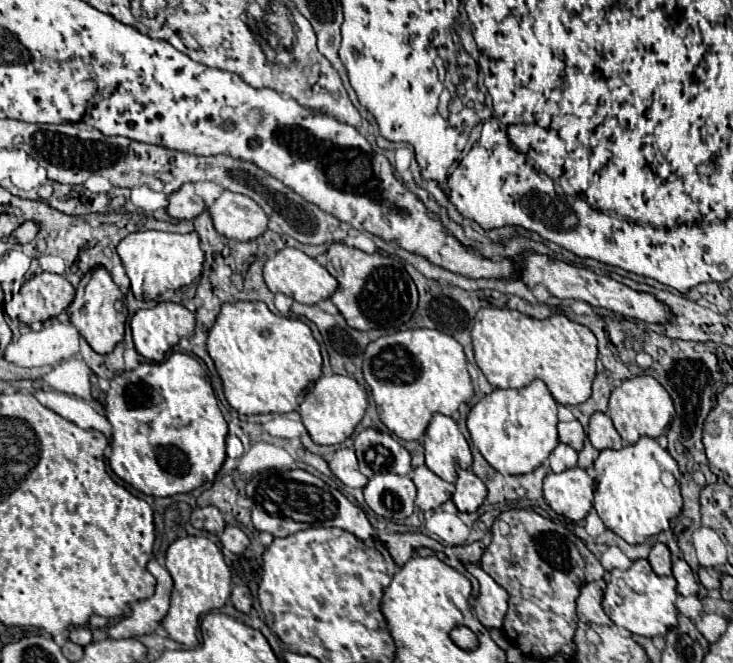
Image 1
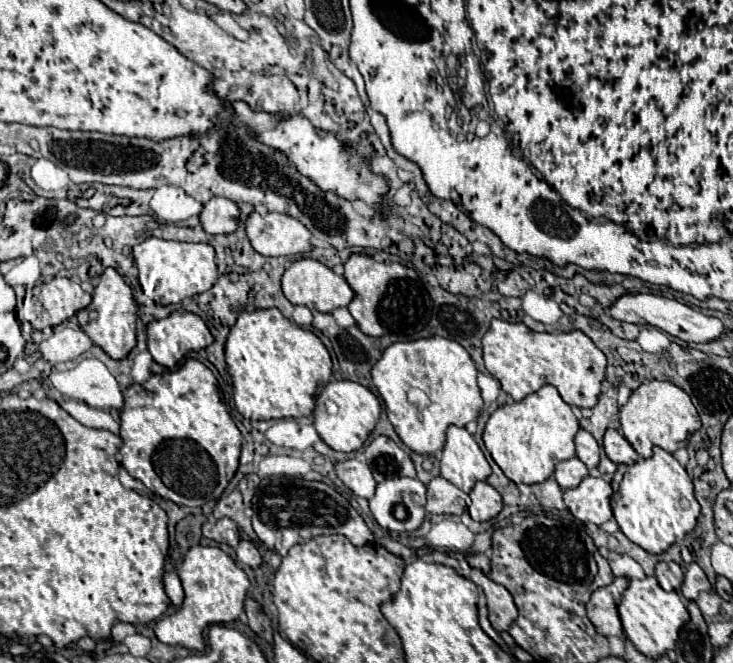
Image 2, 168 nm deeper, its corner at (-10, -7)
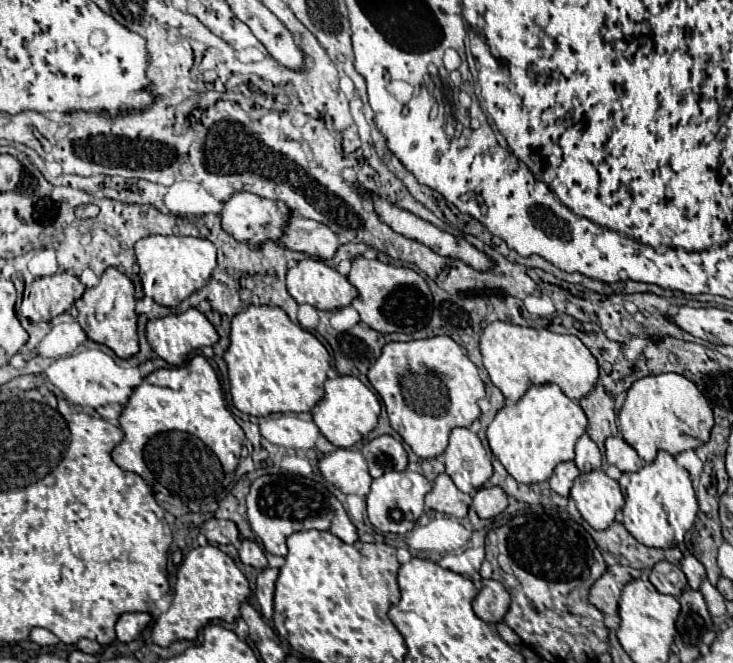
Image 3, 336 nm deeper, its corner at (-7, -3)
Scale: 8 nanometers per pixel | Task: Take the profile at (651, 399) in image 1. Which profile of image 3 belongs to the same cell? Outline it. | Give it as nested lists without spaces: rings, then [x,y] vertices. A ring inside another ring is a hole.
[[[659,374],[635,380],[627,390],[627,398],[619,410],[621,436],[645,462],[653,462],[657,450],[679,454],[683,450],[695,450],[709,440],[713,428],[713,416],[707,400],[697,386],[681,374]]]

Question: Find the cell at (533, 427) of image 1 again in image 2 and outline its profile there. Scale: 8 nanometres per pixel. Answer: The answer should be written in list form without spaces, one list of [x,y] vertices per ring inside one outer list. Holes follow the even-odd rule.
[[[552,384],[542,386],[522,402],[500,406],[488,420],[484,444],[502,472],[516,484],[538,484],[552,476],[556,462],[576,456],[574,436],[580,430],[572,408]]]

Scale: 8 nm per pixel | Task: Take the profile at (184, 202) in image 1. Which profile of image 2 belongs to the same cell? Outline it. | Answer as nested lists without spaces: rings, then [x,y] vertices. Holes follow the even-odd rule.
[[[212,198],[204,204],[200,214],[202,226],[208,234],[232,234],[238,228],[240,208],[228,198]]]

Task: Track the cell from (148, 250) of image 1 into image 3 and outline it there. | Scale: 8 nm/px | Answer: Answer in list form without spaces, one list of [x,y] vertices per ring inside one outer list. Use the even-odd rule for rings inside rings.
[[[145,236],[135,244],[137,264],[141,268],[143,292],[161,306],[177,306],[181,300],[203,288],[217,266],[213,242],[187,236]]]

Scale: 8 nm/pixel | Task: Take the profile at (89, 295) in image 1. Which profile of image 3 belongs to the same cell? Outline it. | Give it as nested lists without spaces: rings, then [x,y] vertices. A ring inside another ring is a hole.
[[[107,268],[101,276],[101,282],[85,290],[83,298],[75,302],[79,310],[79,326],[85,334],[103,346],[109,346],[119,358],[129,358],[139,352],[137,342],[137,314],[135,314],[135,288],[131,280],[121,274],[117,268]]]

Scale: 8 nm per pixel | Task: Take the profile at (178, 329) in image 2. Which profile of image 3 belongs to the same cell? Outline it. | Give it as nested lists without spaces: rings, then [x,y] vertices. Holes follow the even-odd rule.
[[[189,308],[187,312],[181,312],[181,314],[171,314],[171,316],[155,318],[147,322],[147,342],[151,350],[159,358],[163,358],[167,364],[173,364],[173,366],[185,364],[193,352],[197,352],[203,346],[213,346],[217,340],[219,336],[215,328],[211,326],[211,322],[195,308]]]

